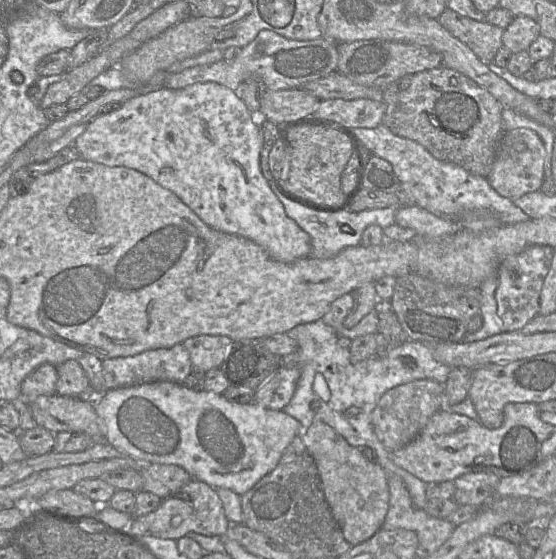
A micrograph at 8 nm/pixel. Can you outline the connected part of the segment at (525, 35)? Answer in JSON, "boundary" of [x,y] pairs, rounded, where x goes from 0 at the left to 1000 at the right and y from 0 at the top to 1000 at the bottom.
{"boundary":[[[946,29],[924,30],[919,43],[906,54],[905,82],[930,95],[950,91],[953,81],[971,63],[971,48],[964,38]]]}

